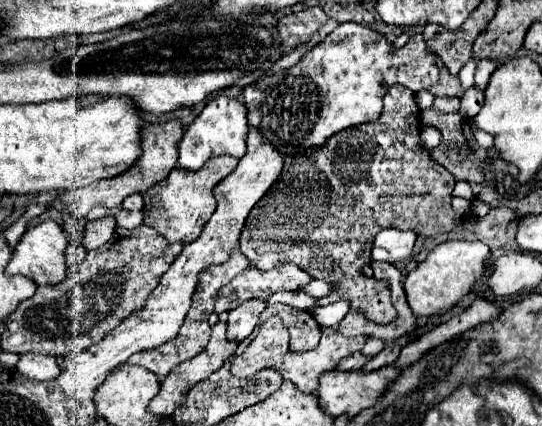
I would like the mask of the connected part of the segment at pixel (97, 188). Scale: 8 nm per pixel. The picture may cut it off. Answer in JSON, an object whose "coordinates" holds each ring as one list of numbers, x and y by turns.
{"coordinates":[[172,119,168,123,154,123,154,125,146,125,142,129,142,139,140,139,140,147,142,147,142,155,140,159,122,175,110,177,110,179,102,179,98,183,68,191,62,195,64,205,68,207,68,211,76,217,76,219,84,219,88,215,90,209,94,207,106,207,112,209,116,205,120,205,128,195,132,193,144,193,148,187,156,185,158,181,162,181,164,177,168,177,168,173,174,169,176,159,178,159,178,141,182,139,184,127,180,123,180,119]]}

